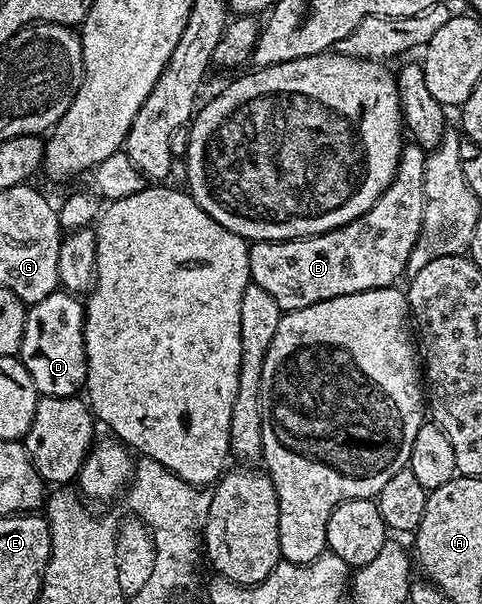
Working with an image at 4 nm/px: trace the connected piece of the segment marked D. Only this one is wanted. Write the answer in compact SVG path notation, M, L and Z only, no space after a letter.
M58 289L43 297L43 301L32 304L25 312L19 358L27 373L31 373L31 381L35 381L41 395L76 396L85 386L87 373L82 300L64 289Z

